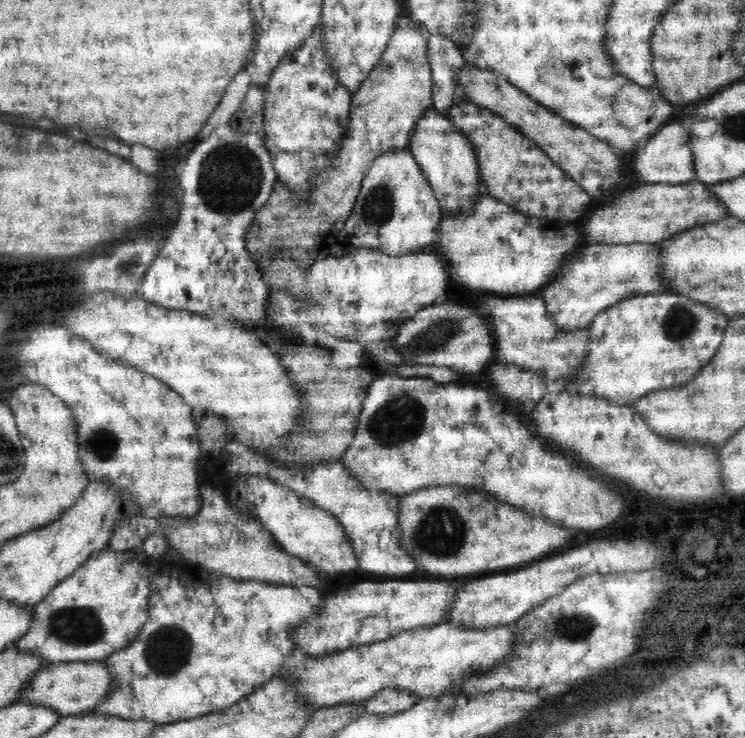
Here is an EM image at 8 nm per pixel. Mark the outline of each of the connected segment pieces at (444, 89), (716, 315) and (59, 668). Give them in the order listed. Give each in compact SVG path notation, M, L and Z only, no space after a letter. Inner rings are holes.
M432 34L427 39L433 81L433 109L446 115L455 106L454 98L460 96L458 74L468 62L451 38Z
M646 294L624 299L596 315L589 325L588 352L574 382L561 390L592 394L617 405L630 405L658 389L675 389L689 383L710 362L721 345L729 318L704 303L692 302L678 294Z
M104 660L47 663L34 674L28 686L20 692L18 702L42 705L54 709L61 717L66 717L89 712L100 706L100 702L104 702L104 698L112 694L114 688L112 684L114 684L114 675L110 673Z

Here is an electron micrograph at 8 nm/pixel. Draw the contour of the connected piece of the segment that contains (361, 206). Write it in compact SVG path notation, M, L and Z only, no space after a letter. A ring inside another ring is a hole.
M390 149L382 153L372 161L368 172L363 178L361 189L356 199L353 212L347 218L342 230L335 236L335 242L331 246L331 254L338 258L352 249L378 249L390 256L403 257L406 253L414 253L418 249L432 245L437 238L438 226L440 226L441 213L439 202L428 179L422 173L418 161L412 155L410 149Z

